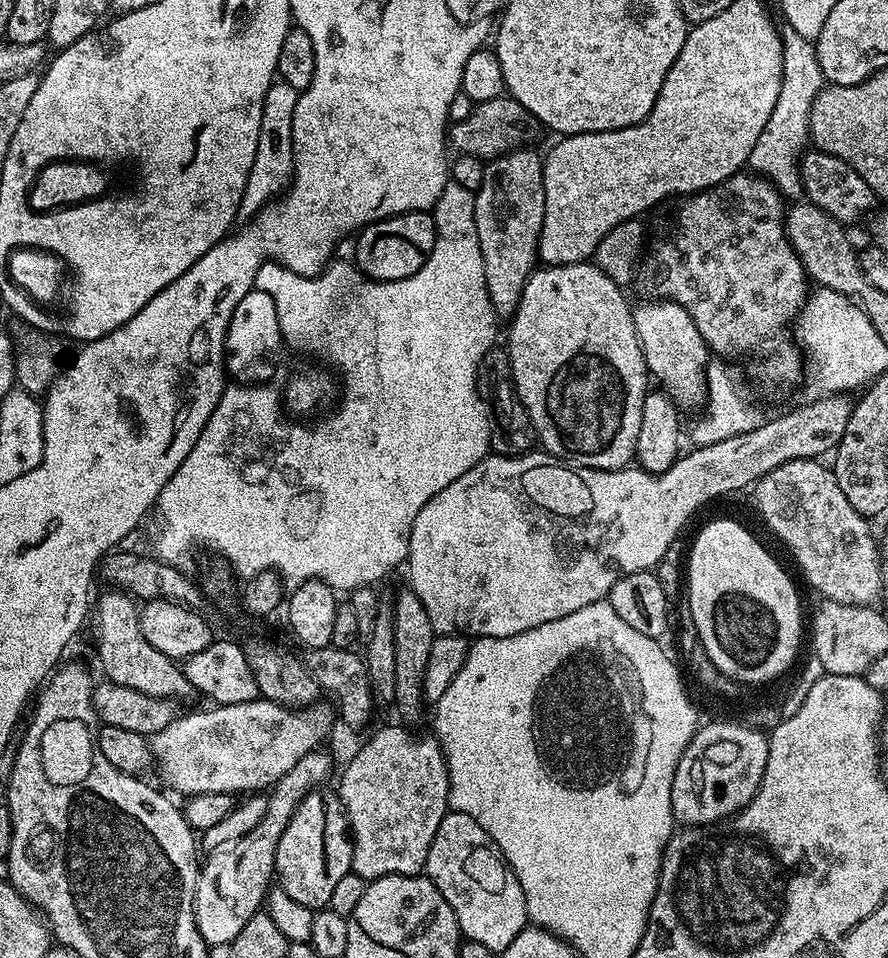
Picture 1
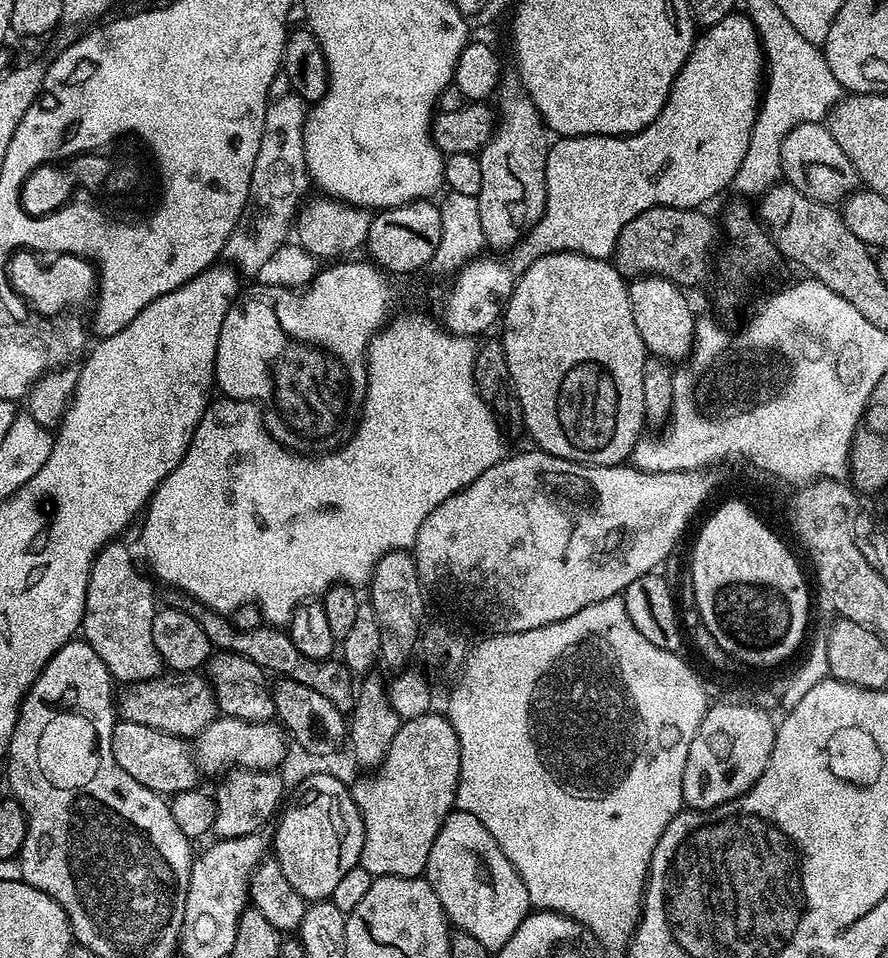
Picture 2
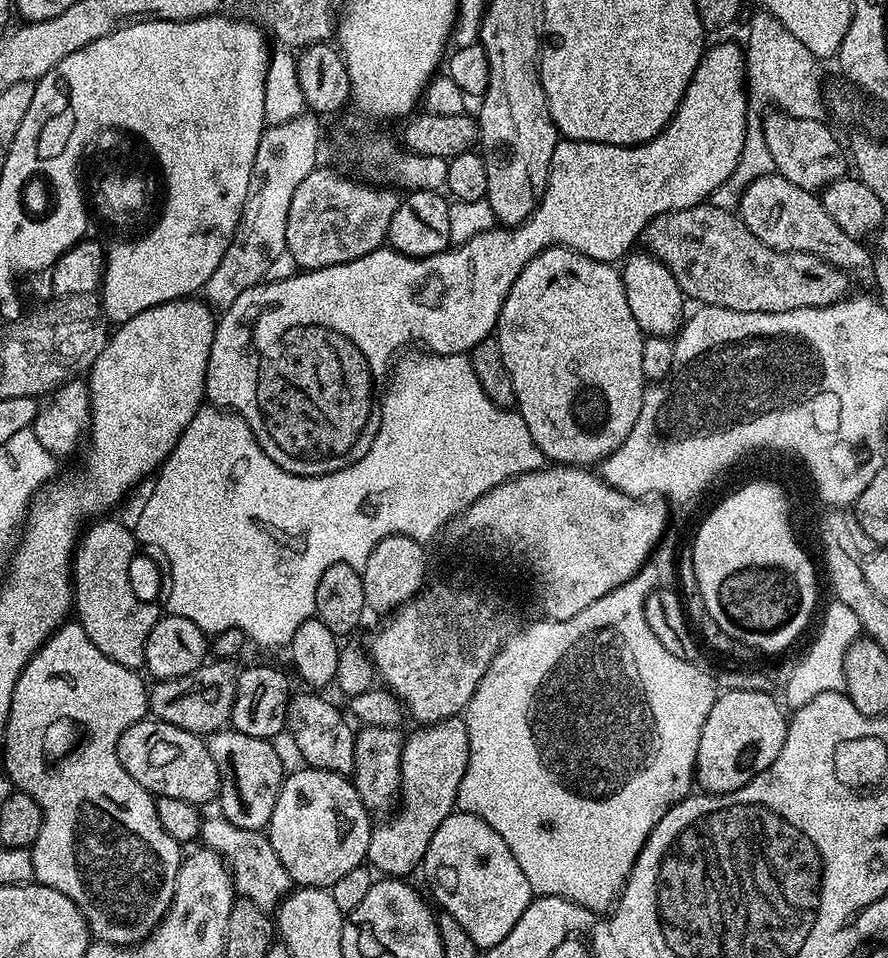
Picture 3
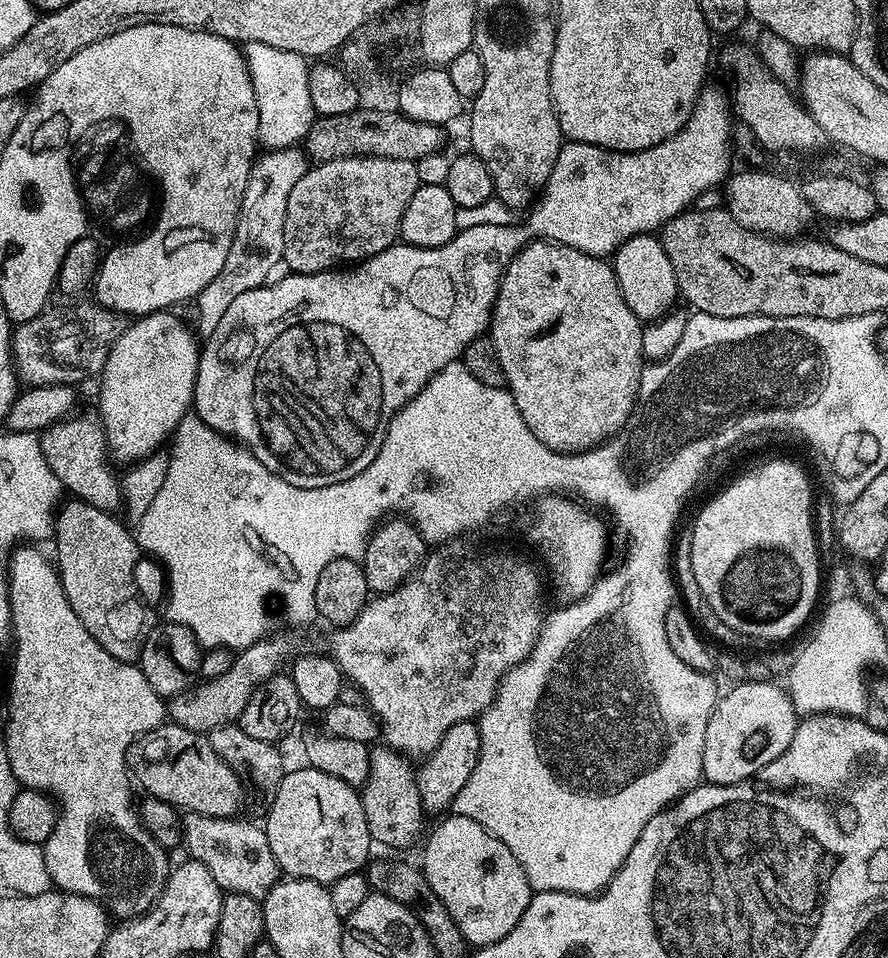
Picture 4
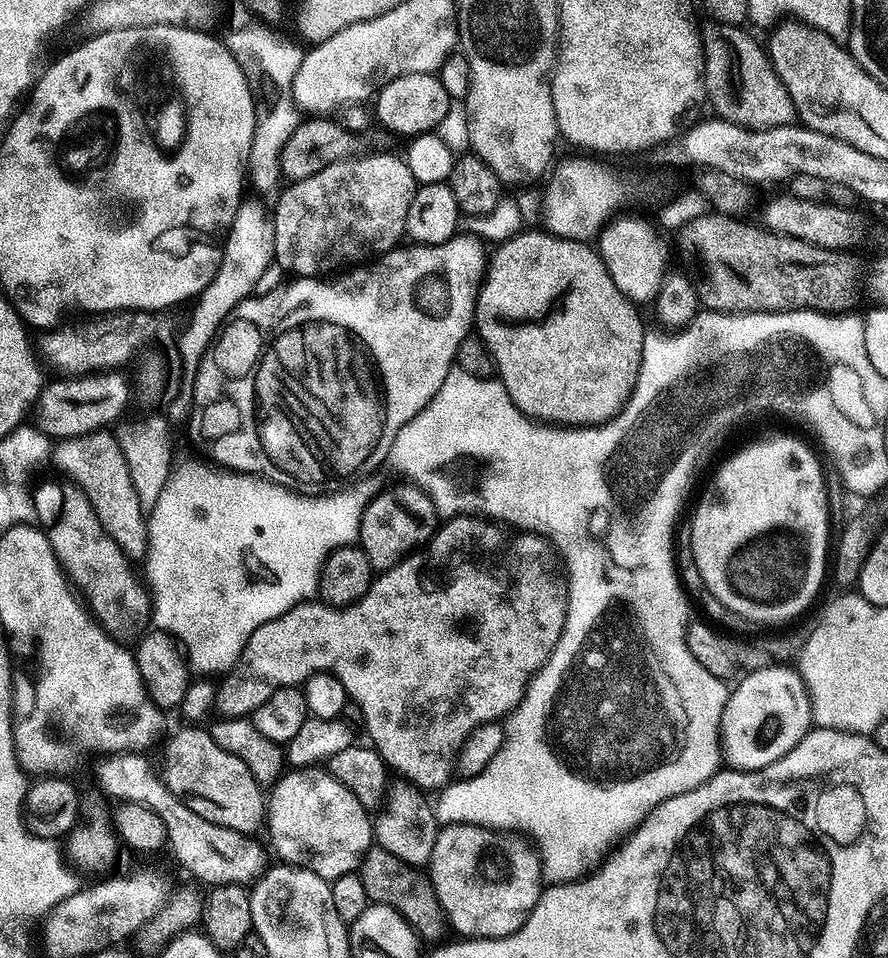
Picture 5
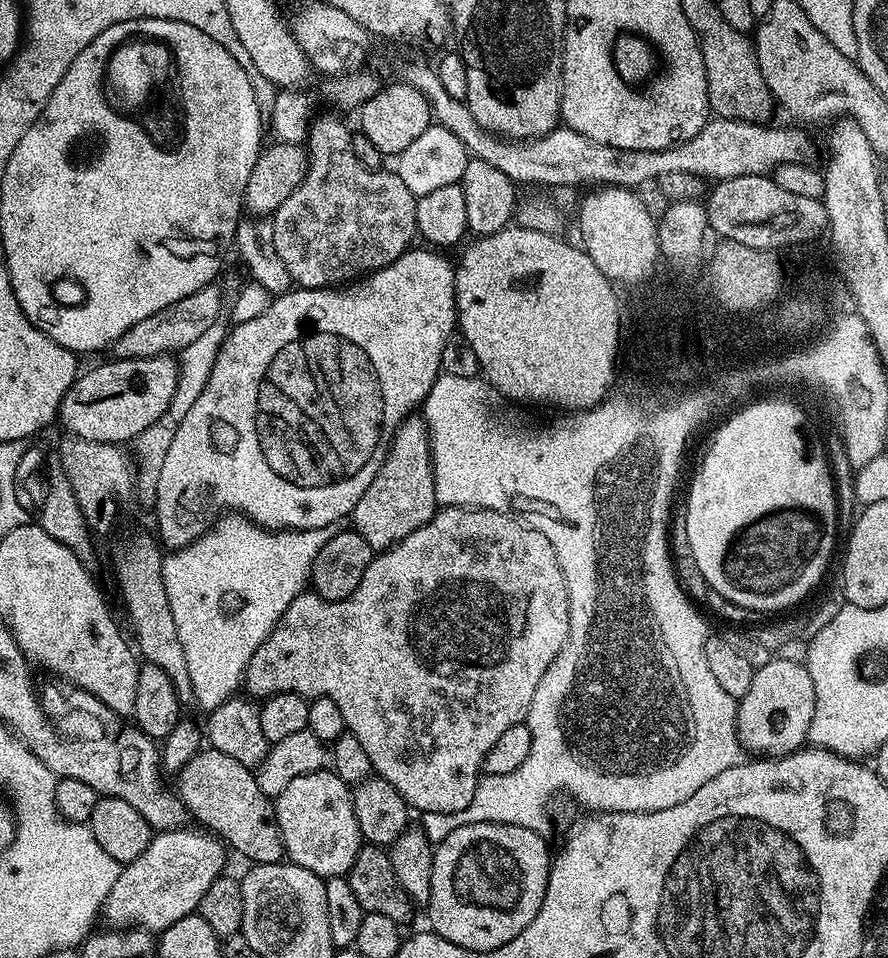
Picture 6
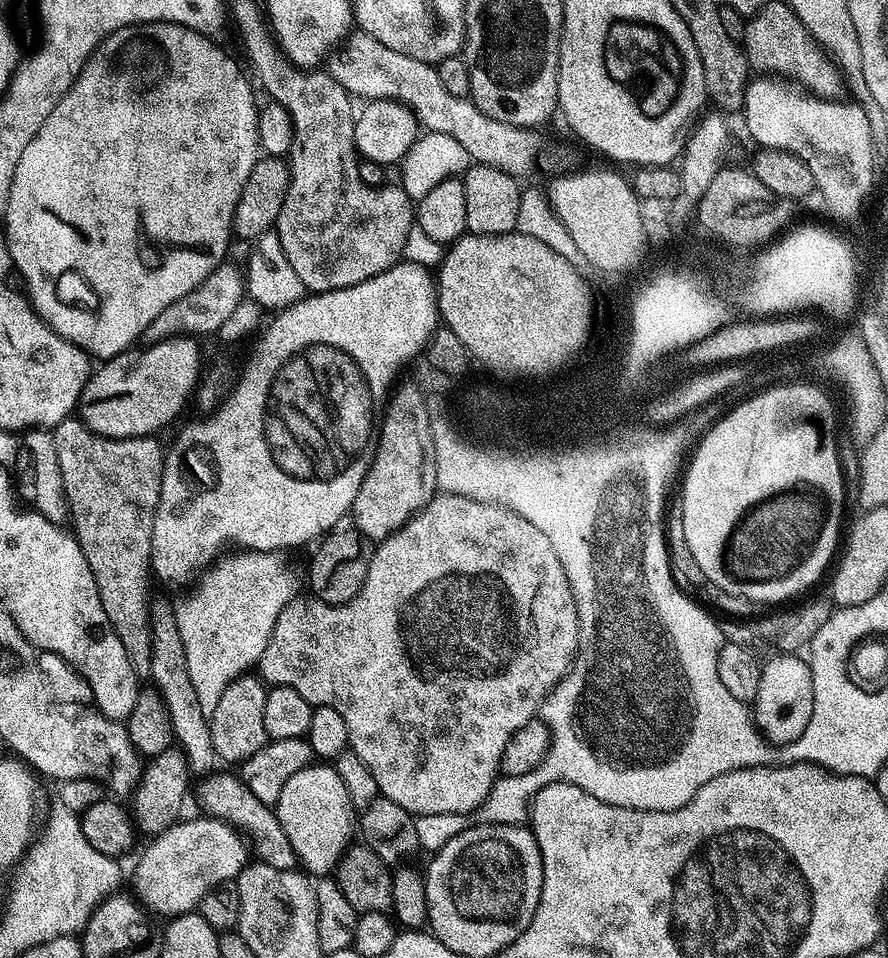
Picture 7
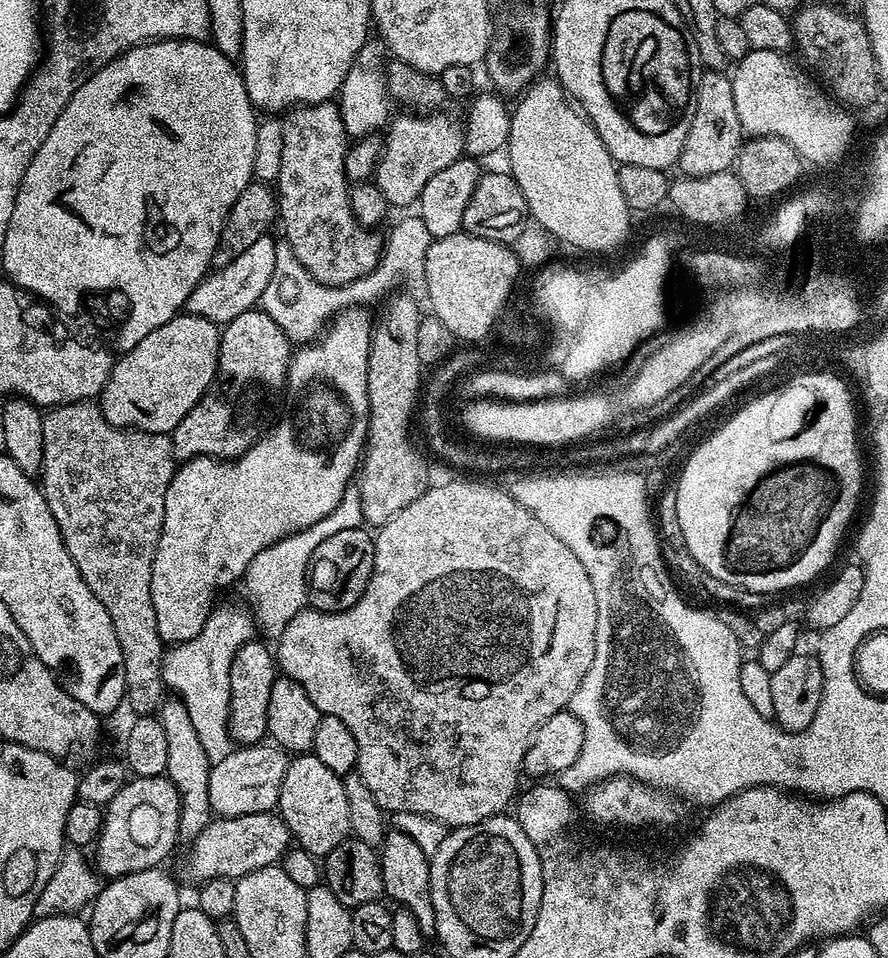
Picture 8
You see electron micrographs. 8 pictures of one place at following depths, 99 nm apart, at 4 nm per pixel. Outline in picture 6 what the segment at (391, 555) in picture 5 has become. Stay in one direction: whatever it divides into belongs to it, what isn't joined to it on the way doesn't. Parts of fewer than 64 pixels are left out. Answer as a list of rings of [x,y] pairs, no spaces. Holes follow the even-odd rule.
[[[413,414],[396,427],[386,458],[370,486],[366,486],[362,498],[358,498],[358,506],[354,506],[350,523],[374,550],[383,550],[394,547],[402,542],[402,538],[414,534],[414,530],[426,526],[437,511],[428,424],[423,415]]]

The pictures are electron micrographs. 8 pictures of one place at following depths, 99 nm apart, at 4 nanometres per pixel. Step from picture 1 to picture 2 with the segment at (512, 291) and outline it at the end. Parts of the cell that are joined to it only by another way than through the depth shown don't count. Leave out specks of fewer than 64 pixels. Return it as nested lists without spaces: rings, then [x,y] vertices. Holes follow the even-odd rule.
[[[519,79],[499,89],[498,123],[487,146],[478,155],[482,166],[482,190],[476,197],[482,218],[485,245],[492,250],[511,250],[540,221],[546,206],[546,158],[550,132]]]

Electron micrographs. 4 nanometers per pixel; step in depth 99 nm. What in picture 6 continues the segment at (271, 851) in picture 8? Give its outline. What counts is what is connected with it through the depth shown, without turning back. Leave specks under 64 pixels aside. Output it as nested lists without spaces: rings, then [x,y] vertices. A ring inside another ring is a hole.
[[[207,830],[188,831],[156,832],[146,850],[121,867],[118,882],[114,882],[114,890],[110,890],[102,909],[103,919],[112,923],[109,925],[135,926],[159,934],[199,909],[202,894],[225,871],[226,845]]]

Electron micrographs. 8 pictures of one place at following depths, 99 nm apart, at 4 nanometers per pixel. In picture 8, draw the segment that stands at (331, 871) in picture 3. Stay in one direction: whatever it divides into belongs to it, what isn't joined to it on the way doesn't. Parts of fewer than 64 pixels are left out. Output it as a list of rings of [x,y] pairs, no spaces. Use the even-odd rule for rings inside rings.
[[[311,754],[297,755],[289,763],[286,778],[282,778],[278,814],[286,822],[293,841],[317,858],[328,856],[334,846],[350,836],[350,809],[346,807],[343,779]]]

